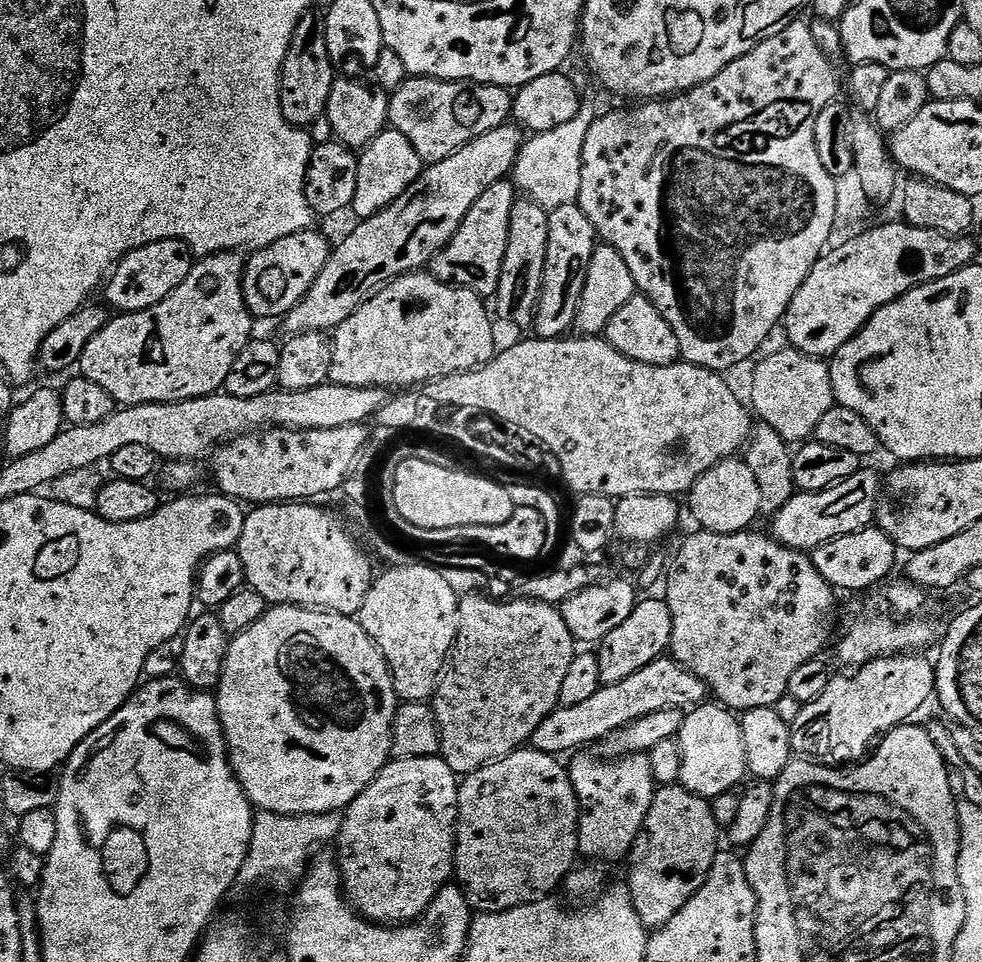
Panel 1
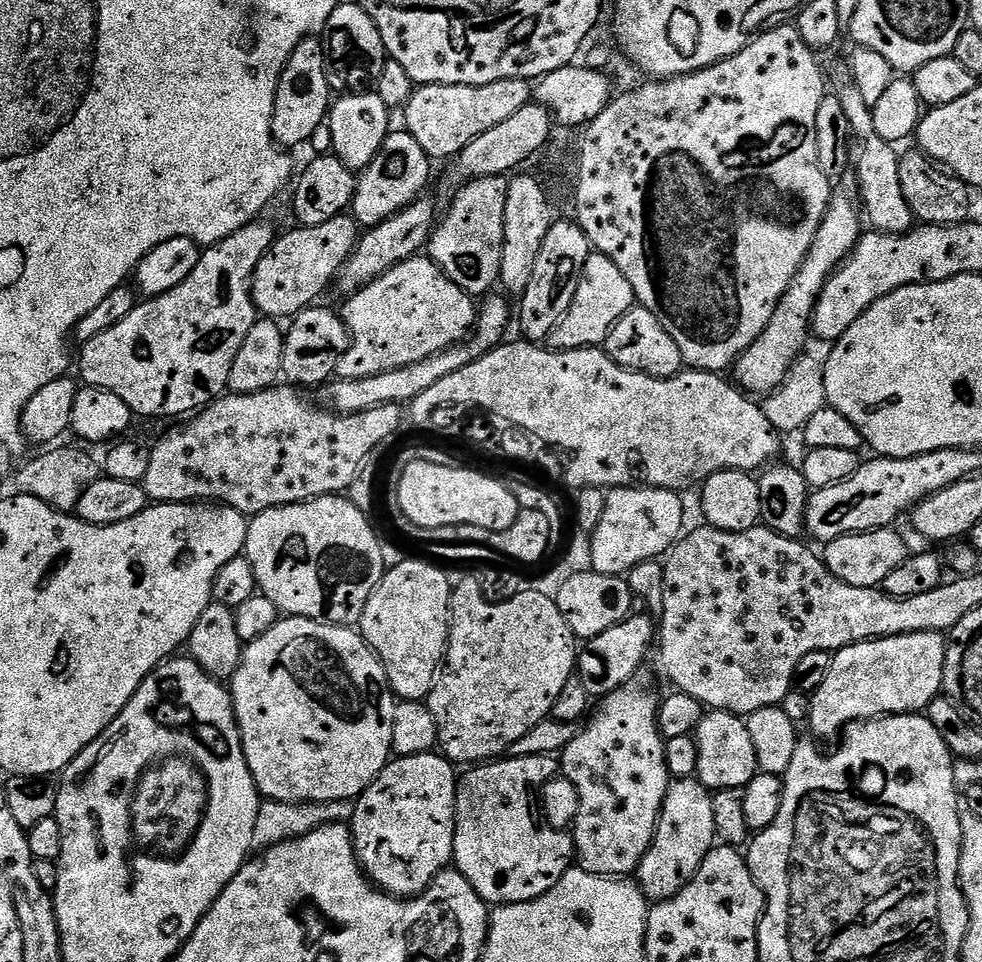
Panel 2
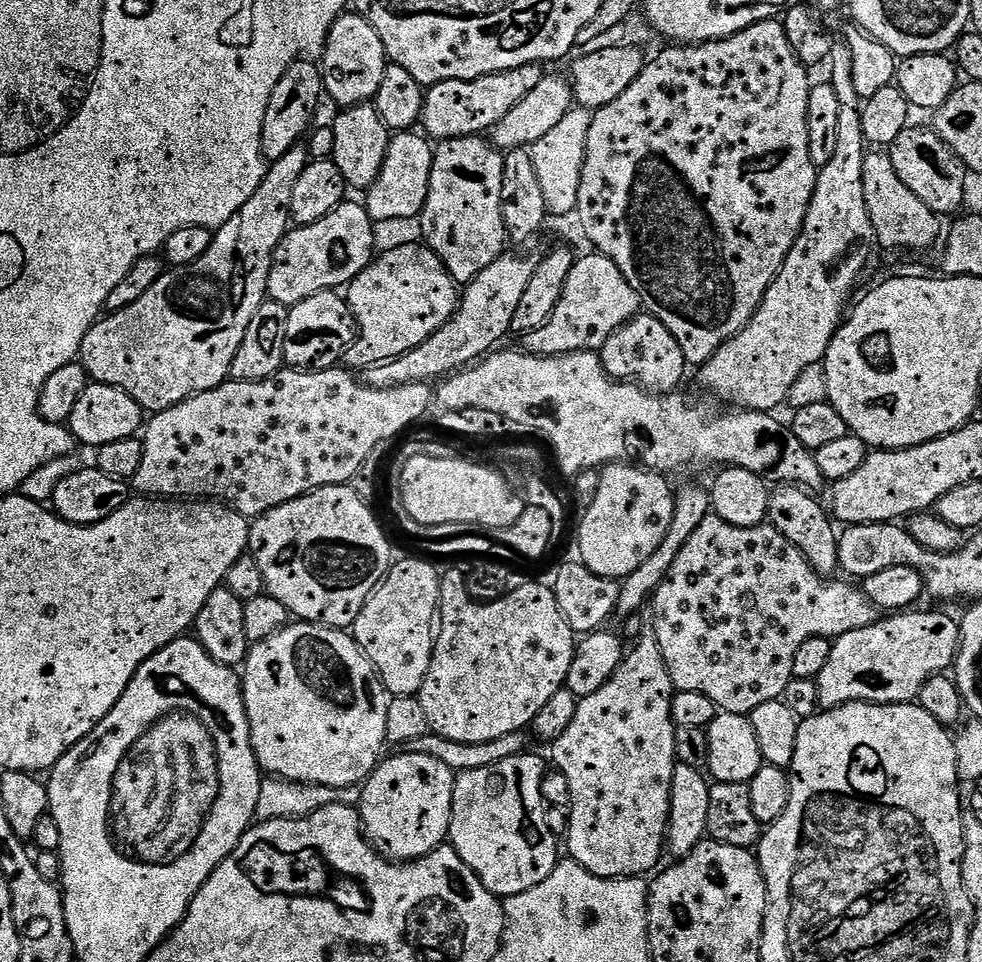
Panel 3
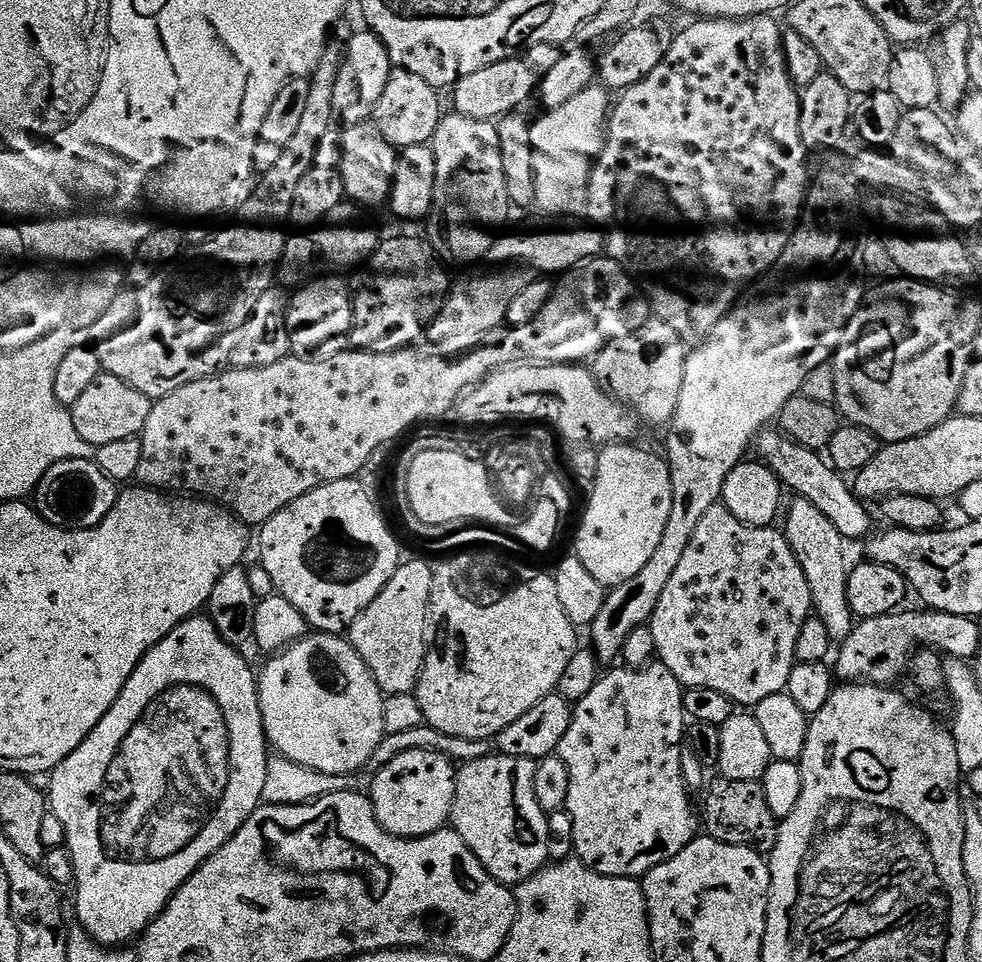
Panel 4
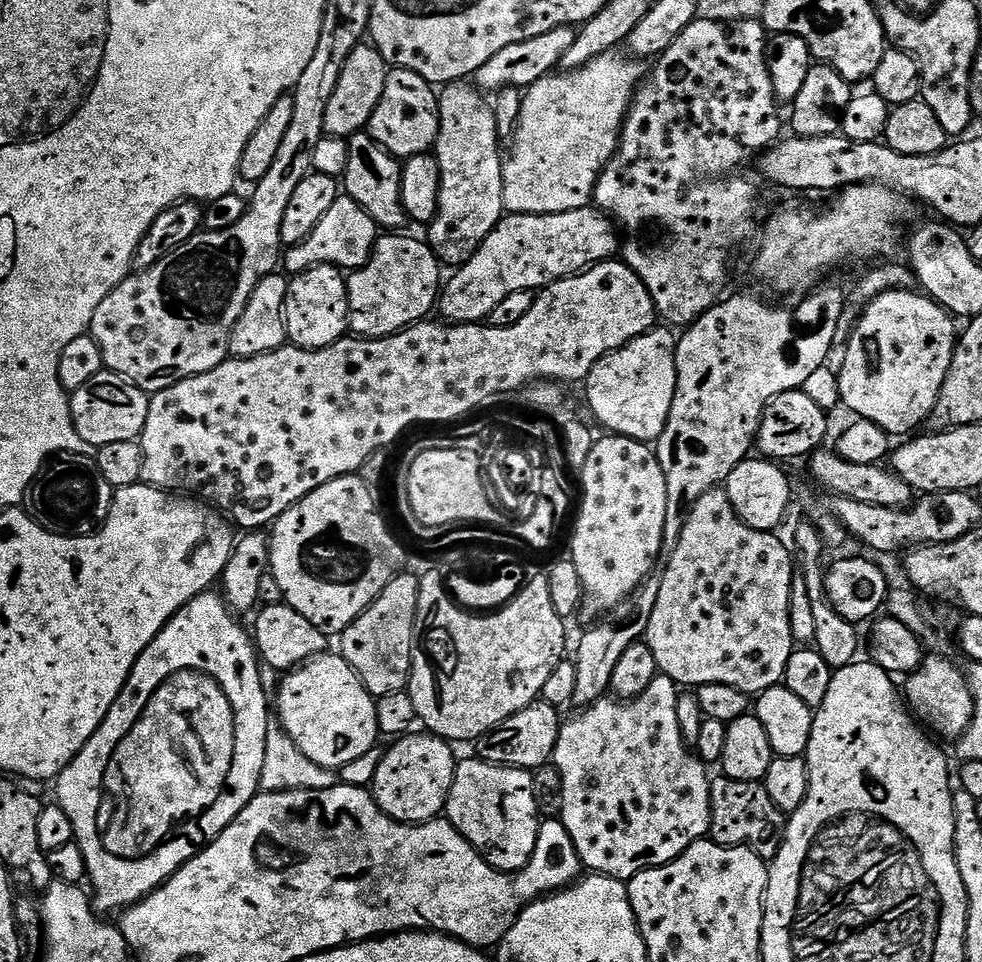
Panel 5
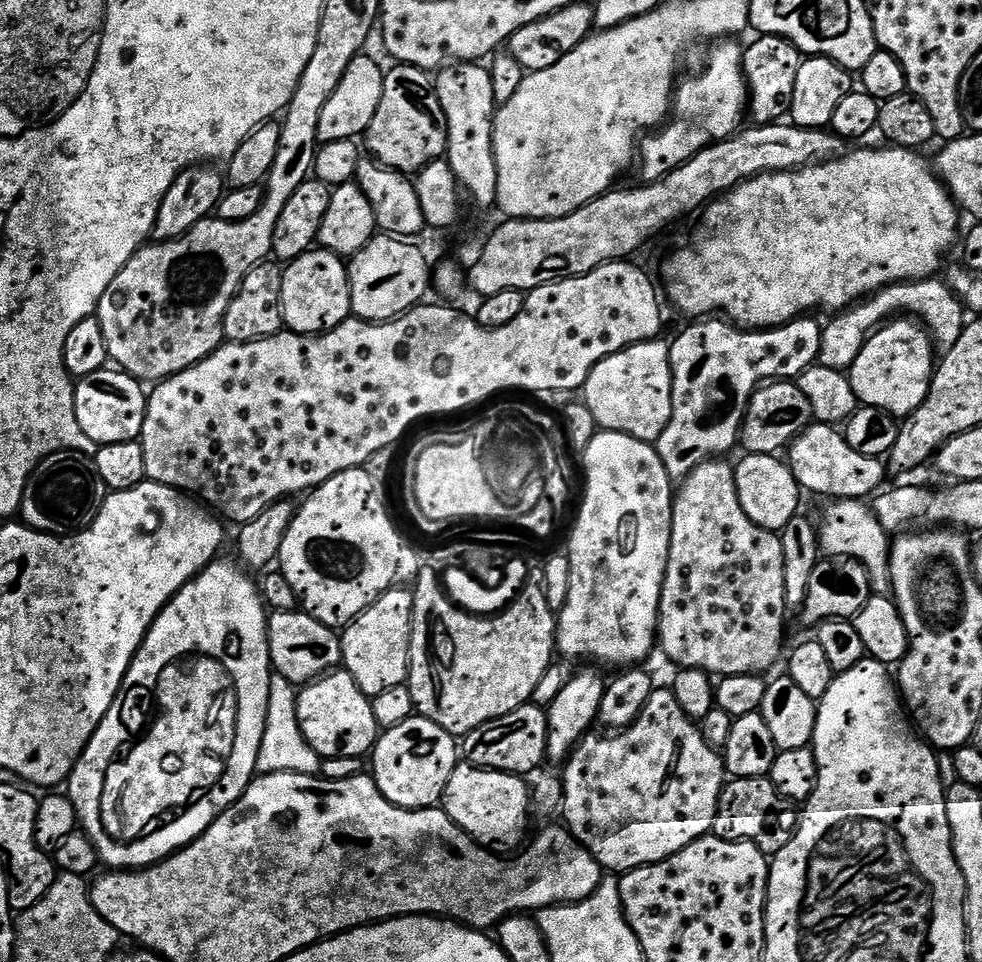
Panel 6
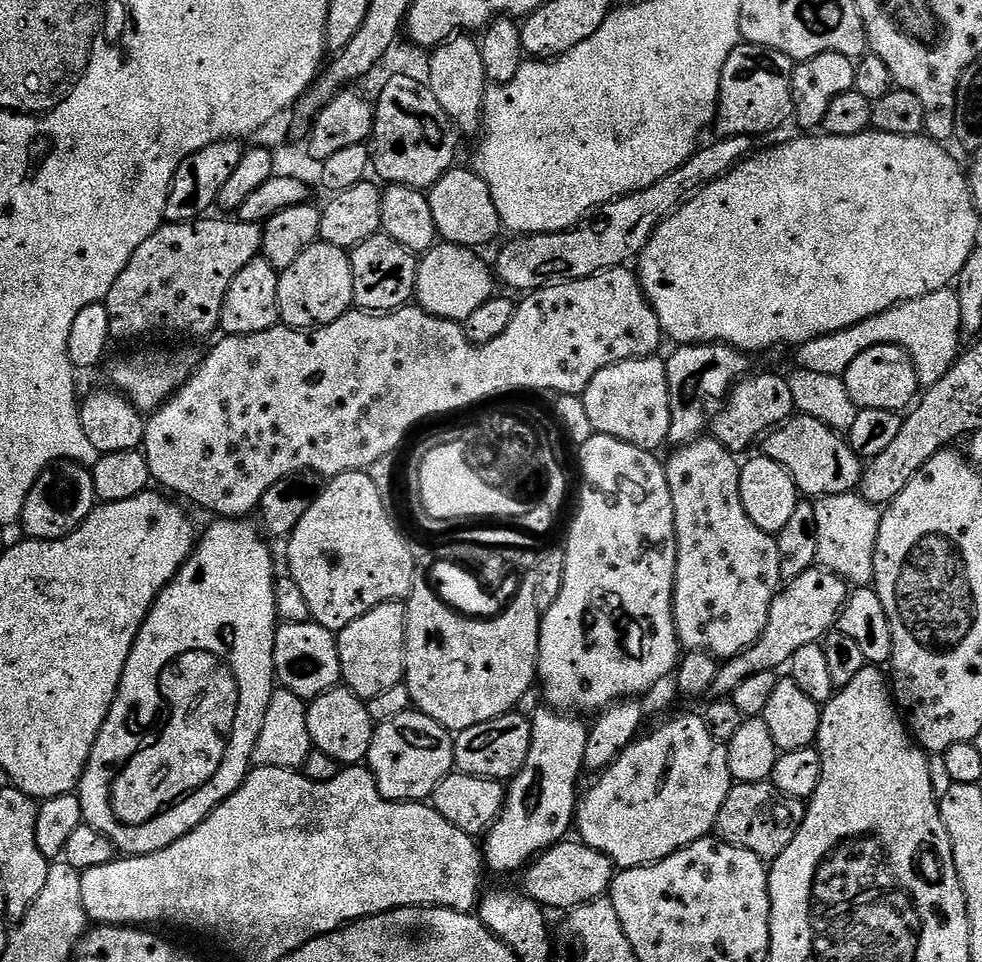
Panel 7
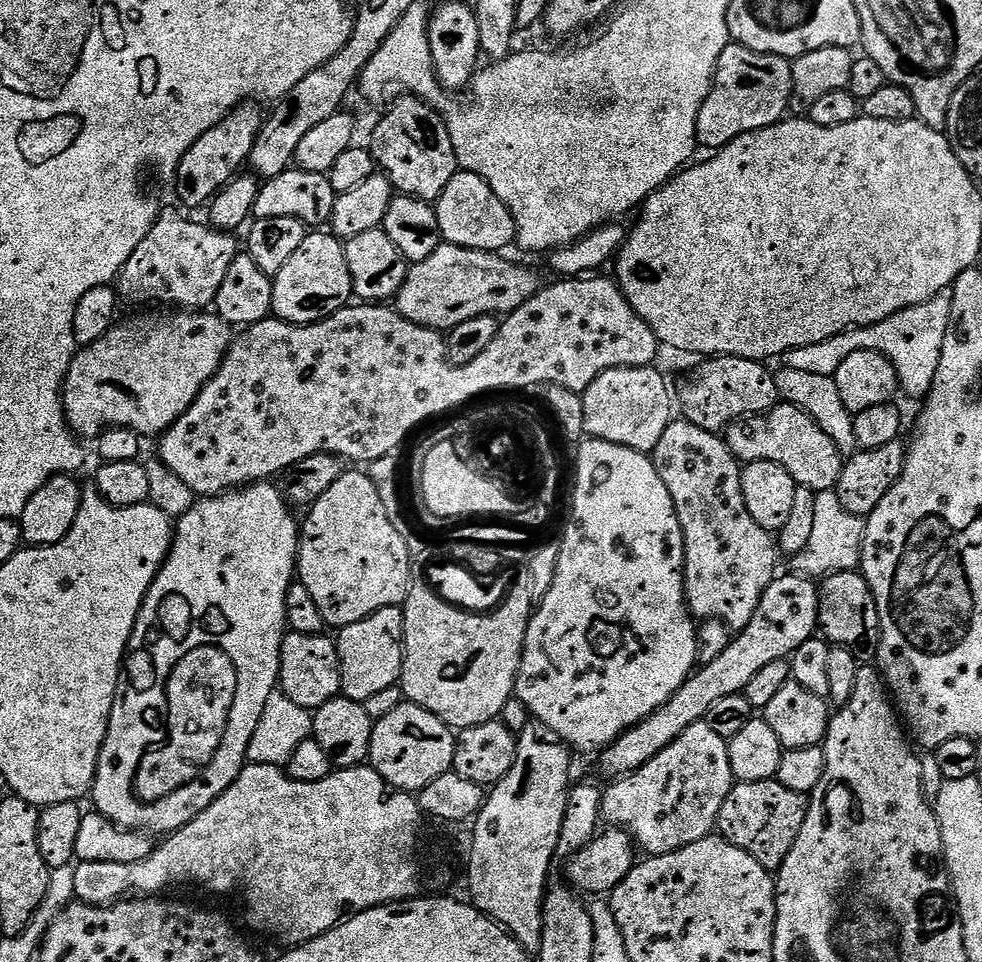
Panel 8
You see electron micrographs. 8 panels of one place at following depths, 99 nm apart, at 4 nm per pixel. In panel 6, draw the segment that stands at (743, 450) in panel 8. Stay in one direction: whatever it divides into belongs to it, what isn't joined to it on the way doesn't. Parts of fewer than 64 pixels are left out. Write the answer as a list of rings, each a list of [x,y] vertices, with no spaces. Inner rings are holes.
[[[809,424],[787,449],[786,463],[805,493],[832,496],[830,498],[833,501],[863,501],[881,491],[880,483],[886,477],[886,464],[883,459],[858,454],[848,444],[843,431],[837,430],[831,424]]]

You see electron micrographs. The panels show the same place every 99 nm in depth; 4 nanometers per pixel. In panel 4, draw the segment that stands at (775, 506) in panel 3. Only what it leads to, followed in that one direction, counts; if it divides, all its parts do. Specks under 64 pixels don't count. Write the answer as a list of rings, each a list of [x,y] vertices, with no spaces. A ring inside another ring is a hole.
[[[793,499],[793,504],[786,508],[782,520],[782,531],[790,542],[790,550],[794,550],[794,558],[798,558],[798,566],[802,566],[802,574],[806,574],[806,586],[810,586],[810,598],[815,619],[826,626],[827,633],[833,642],[842,642],[850,635],[854,627],[852,607],[848,601],[848,573],[850,563],[844,553],[846,541],[838,529],[826,519],[826,514],[814,506],[814,502]]]

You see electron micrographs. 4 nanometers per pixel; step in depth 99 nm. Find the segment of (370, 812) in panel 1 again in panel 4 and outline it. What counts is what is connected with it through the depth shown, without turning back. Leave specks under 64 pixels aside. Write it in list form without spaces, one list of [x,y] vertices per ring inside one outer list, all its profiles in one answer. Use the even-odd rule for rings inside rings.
[[[410,750],[406,754],[398,754],[398,758],[394,758],[394,762],[390,762],[390,766],[386,766],[382,771],[375,773],[370,780],[372,809],[384,831],[389,832],[392,836],[415,838],[434,834],[445,827],[452,814],[457,771],[457,765],[453,761],[447,760],[445,756],[437,752]]]

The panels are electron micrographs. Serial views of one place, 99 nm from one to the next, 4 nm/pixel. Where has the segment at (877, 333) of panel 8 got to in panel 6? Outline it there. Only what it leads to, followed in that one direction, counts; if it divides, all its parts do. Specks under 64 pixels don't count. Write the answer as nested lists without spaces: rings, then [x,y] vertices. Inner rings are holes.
[[[929,278],[917,282],[893,284],[875,293],[871,298],[833,315],[836,317],[829,324],[823,325],[818,363],[839,372],[851,369],[852,363],[858,358],[869,336],[897,314],[907,314],[915,318],[932,337],[935,347],[947,350],[952,348],[954,342],[958,342],[958,338],[964,333],[966,327],[964,312],[966,313],[965,305],[960,303],[960,299],[943,279]]]

